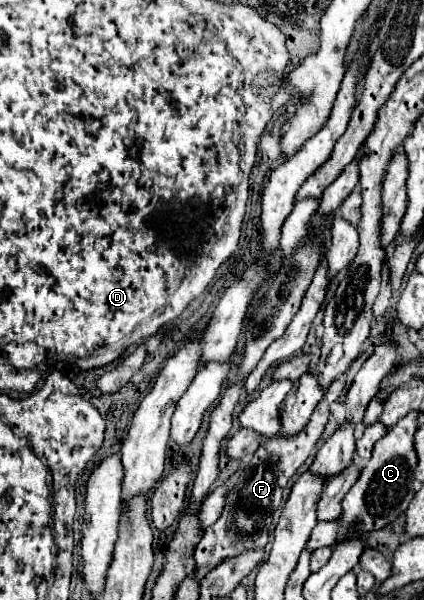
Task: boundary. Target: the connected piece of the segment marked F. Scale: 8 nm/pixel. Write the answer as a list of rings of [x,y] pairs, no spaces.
[[[346,373],[334,379],[334,383],[326,389],[322,401],[316,405],[308,425],[294,437],[284,437],[284,435],[274,435],[266,441],[262,441],[260,449],[254,453],[250,463],[238,473],[234,487],[230,489],[226,497],[226,507],[220,515],[220,519],[210,525],[210,529],[204,531],[200,543],[194,549],[194,559],[198,565],[198,579],[202,579],[214,565],[220,565],[226,557],[234,557],[236,553],[242,553],[242,549],[254,549],[254,547],[266,547],[268,543],[268,527],[272,521],[274,509],[278,509],[282,501],[284,487],[288,485],[290,477],[298,471],[298,467],[308,459],[312,453],[316,441],[320,439],[324,425],[328,421],[328,405],[336,401],[346,385]]]

